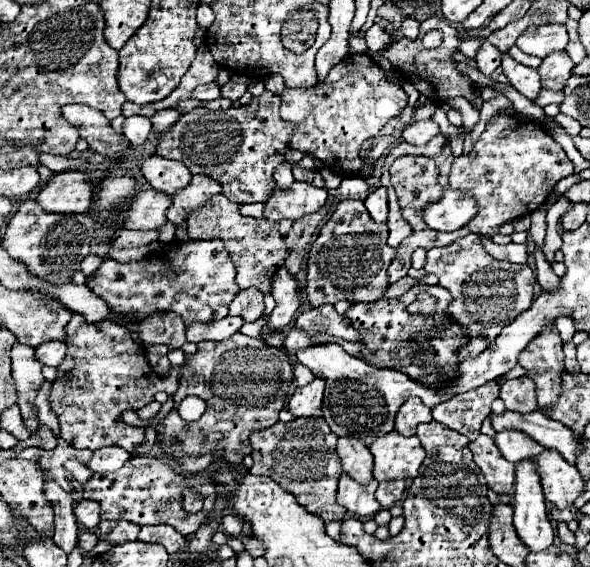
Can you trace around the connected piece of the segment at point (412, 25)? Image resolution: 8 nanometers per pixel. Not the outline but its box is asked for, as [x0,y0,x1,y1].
[401,17,419,39]

